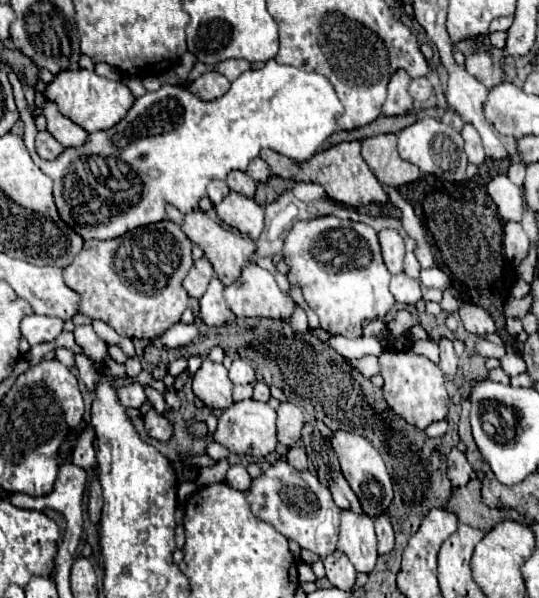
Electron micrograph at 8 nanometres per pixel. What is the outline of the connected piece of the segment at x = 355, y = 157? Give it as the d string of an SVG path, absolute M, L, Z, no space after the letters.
M360 141L334 145L334 147L318 153L318 155L314 155L312 159L308 159L304 163L292 161L288 157L272 151L272 149L262 149L260 157L268 163L268 167L274 175L284 177L284 179L292 179L292 181L318 183L326 189L328 197L338 201L338 203L344 203L344 205L350 205L350 207L360 207L360 205L368 205L368 203L388 201L388 195L386 195L382 183L374 177L374 173L368 169L366 161L360 155Z

